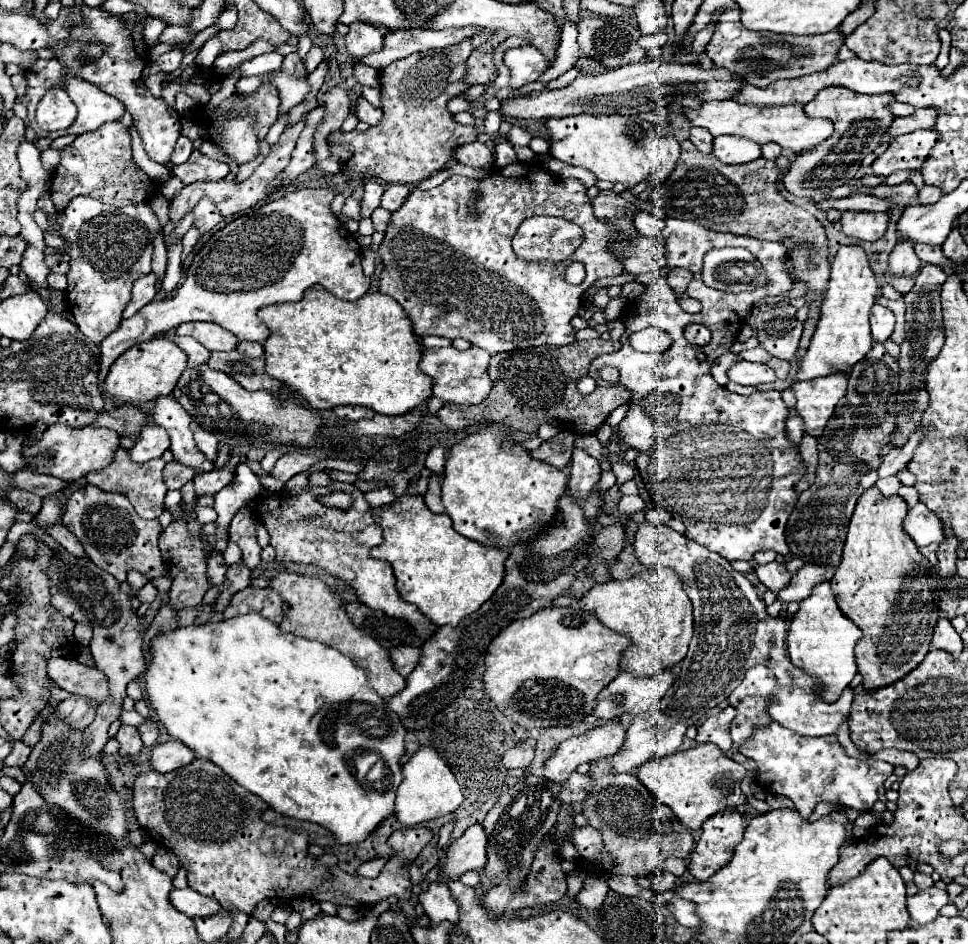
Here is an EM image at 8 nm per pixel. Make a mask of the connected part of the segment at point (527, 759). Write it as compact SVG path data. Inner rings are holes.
M519 742L517 746L509 748L503 754L503 766L505 768L527 768L533 762L533 748L527 742Z

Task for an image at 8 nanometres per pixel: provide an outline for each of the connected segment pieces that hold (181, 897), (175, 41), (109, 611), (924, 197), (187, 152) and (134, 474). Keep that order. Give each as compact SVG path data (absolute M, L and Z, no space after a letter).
M173 888L171 894L169 894L169 900L171 904L183 912L185 916L189 918L195 918L195 916L213 916L219 912L219 902L213 900L213 898L207 898L199 892L195 892L193 888Z
M167 26L159 36L161 44L171 44L171 46L179 46L181 42L187 42L187 40L189 40L189 32L183 26Z
M53 550L51 566L47 568L47 576L51 582L51 606L55 606L63 616L73 618L75 622L89 624L93 628L91 654L95 666L109 678L109 696L107 702L101 702L91 726L85 728L83 742L87 742L87 750L83 750L83 758L101 756L103 746L107 744L109 726L119 720L123 708L125 686L135 680L145 670L143 656L143 630L139 616L131 610L131 596L121 592L119 582L105 570L97 568L89 558L79 558L69 554L67 550Z
M921 186L919 188L919 204L935 204L937 200L941 198L941 192L939 192L939 188L935 188L935 186Z
M179 136L177 144L175 144L175 152L171 156L171 162L173 164L183 164L191 156L191 152L193 152L193 142L187 136Z
M157 458L131 466L125 476L97 476L97 472L91 472L87 482L105 492L119 492L127 496L143 518L159 518L163 514L163 500L167 492L163 468L163 458Z

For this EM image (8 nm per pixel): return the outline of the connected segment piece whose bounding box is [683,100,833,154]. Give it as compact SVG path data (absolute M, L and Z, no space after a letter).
M711 100L703 102L699 108L685 110L683 116L691 122L691 126L701 126L709 130L713 136L721 134L735 134L743 138L751 138L757 144L775 142L785 150L801 152L807 148L813 148L821 144L825 138L833 132L833 122L825 118L809 118L799 104L787 104L787 106L741 106L733 100Z

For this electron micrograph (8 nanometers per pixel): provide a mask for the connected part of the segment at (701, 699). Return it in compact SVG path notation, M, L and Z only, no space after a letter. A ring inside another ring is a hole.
M649 522L639 524L633 546L641 564L671 568L679 574L679 580L683 582L683 588L693 604L695 634L673 686L653 710L633 718L627 728L625 744L615 756L609 758L617 774L631 772L651 758L677 752L683 744L685 730L699 722L707 710L719 706L721 696L727 698L737 688L737 670L747 670L755 664L765 664L777 678L775 694L771 694L773 700L767 706L767 714L773 722L801 736L829 736L837 732L841 722L849 716L853 690L845 688L835 702L823 702L819 694L815 694L815 690L819 690L819 686L815 686L815 678L803 674L803 670L793 666L787 658L787 622L779 616L767 614L757 590L741 572L733 570L723 556L709 552L705 546L689 540L687 536Z

